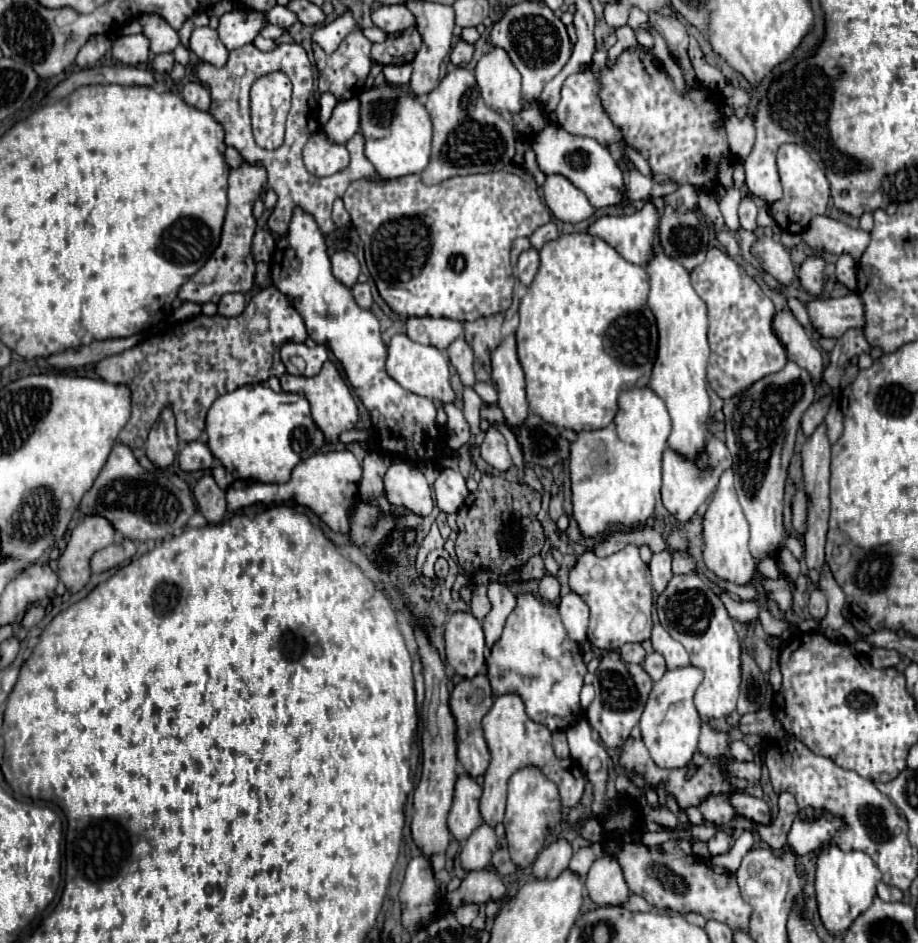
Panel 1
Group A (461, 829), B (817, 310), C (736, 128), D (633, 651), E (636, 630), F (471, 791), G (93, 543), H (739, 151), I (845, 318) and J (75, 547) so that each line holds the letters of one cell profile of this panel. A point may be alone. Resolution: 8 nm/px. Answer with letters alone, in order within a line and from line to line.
A F
B I
C H
D
E
G J

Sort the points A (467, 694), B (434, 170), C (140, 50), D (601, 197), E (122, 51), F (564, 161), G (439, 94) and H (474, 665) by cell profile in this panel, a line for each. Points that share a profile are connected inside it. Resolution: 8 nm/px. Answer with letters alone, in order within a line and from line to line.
A
B G
C E
D F
H

